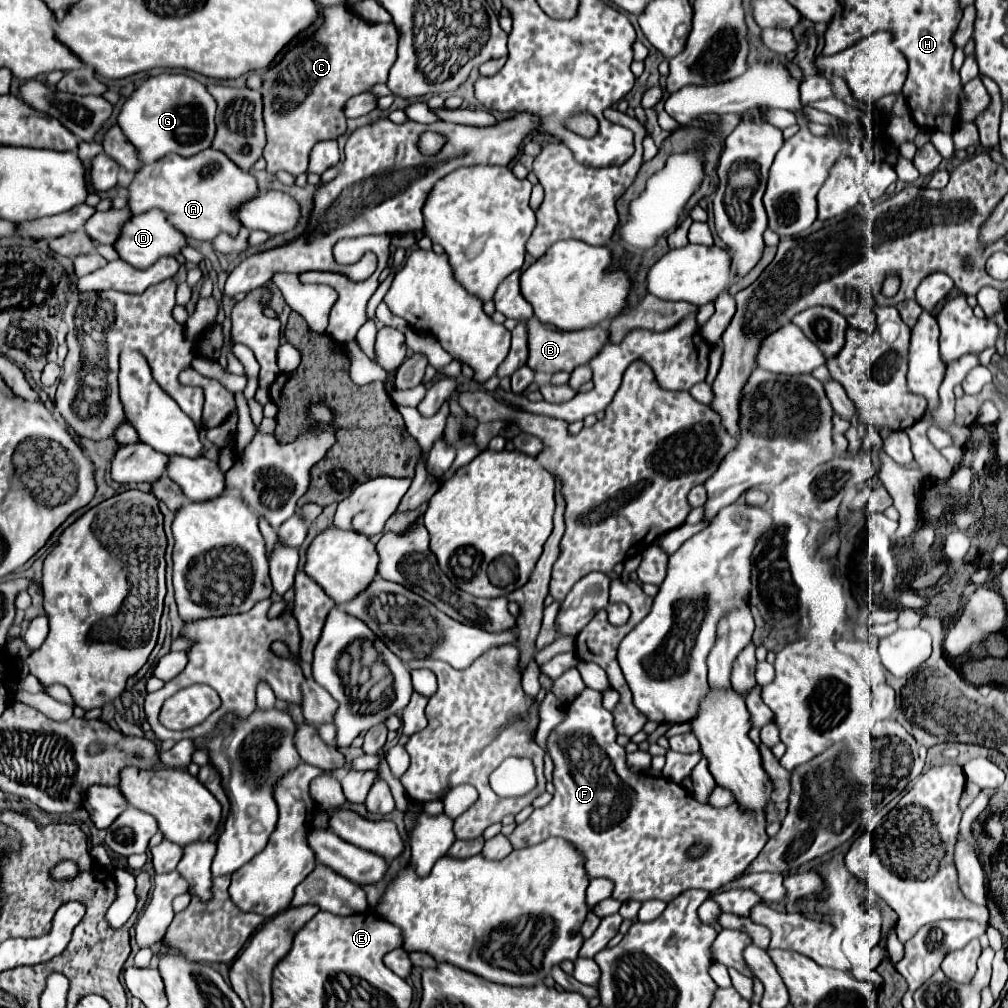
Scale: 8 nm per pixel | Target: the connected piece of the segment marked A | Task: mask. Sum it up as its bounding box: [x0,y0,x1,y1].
[129,147,261,241]

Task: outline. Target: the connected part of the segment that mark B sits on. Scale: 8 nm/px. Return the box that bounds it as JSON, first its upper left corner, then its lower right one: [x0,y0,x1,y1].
[527,317,609,373]

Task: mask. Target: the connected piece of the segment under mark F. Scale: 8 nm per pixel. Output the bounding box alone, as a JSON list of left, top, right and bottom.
[509,689,769,903]

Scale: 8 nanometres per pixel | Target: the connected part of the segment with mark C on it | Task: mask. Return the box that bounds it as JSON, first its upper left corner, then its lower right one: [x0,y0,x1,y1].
[263,7,397,175]

